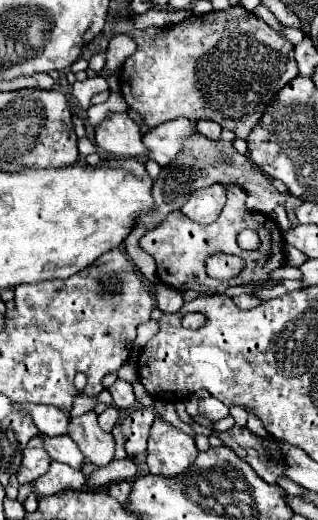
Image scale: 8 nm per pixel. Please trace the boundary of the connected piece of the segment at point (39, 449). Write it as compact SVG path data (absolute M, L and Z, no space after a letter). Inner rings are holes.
M42 436L32 438L24 448L24 460L20 464L18 482L26 484L40 478L48 470L48 464L50 464L50 456L42 446Z

